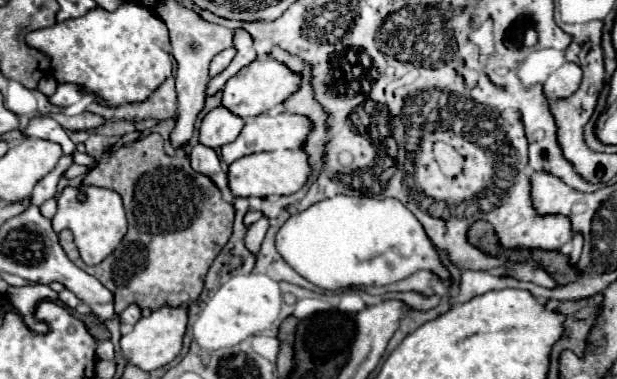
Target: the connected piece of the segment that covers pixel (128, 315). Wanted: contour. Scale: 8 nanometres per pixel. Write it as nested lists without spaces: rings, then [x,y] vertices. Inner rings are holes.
[[[135,304],[127,306],[127,308],[119,314],[119,322],[121,322],[121,324],[135,324],[139,318],[141,318],[141,308],[135,306]]]

